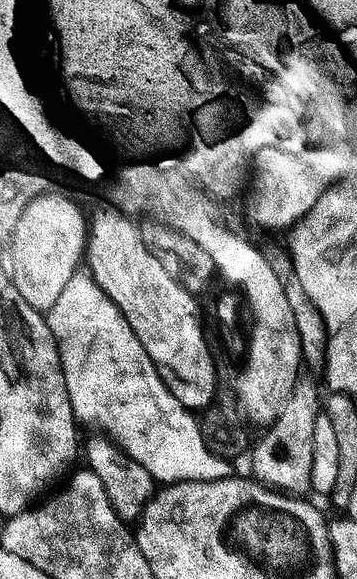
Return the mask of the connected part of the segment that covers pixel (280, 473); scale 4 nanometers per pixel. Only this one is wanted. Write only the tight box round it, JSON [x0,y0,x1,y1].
[252,380,322,497]

